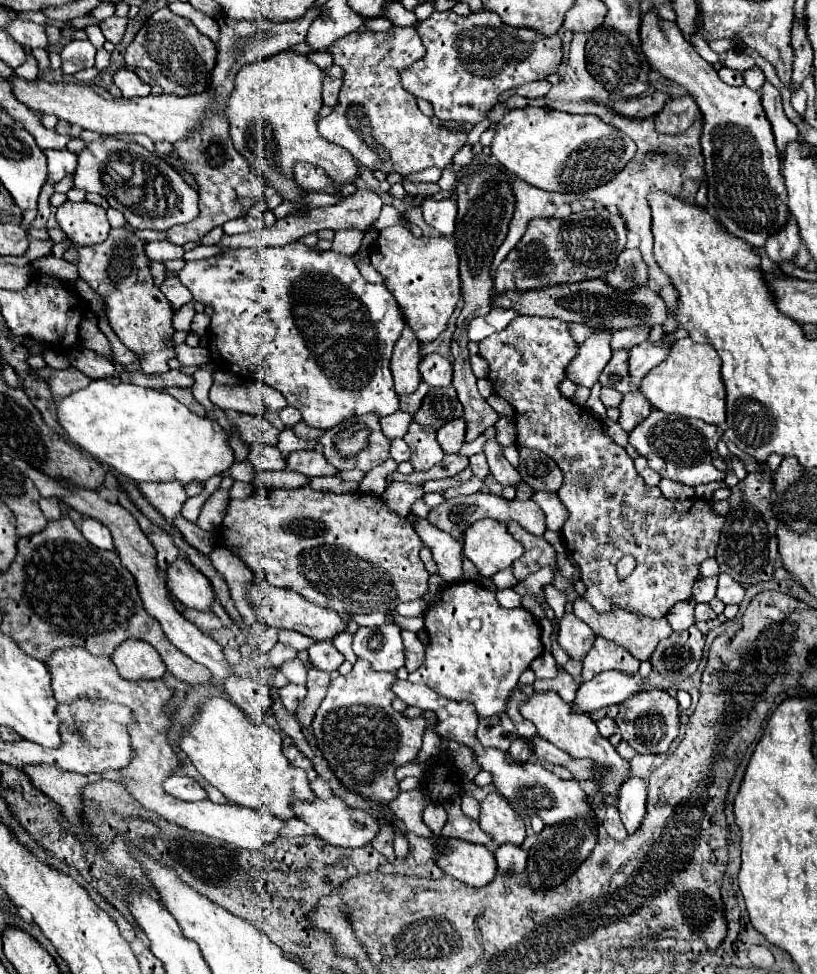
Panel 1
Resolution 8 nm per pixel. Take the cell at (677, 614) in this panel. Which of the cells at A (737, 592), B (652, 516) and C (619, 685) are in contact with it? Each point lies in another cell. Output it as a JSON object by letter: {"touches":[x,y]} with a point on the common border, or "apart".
{"A":"apart","B":{"touches":[676,603]},"C":"apart"}

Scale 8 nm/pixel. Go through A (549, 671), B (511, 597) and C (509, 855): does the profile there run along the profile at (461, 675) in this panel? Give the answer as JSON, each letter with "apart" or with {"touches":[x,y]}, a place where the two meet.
{"A":{"touches":[536,657]},"B":{"touches":[501,605]},"C":"apart"}

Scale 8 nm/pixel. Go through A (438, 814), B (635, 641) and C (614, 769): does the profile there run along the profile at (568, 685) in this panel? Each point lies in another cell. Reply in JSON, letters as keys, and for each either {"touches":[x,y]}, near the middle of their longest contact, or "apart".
{"A":"apart","B":"apart","C":{"touches":[555,693]}}

